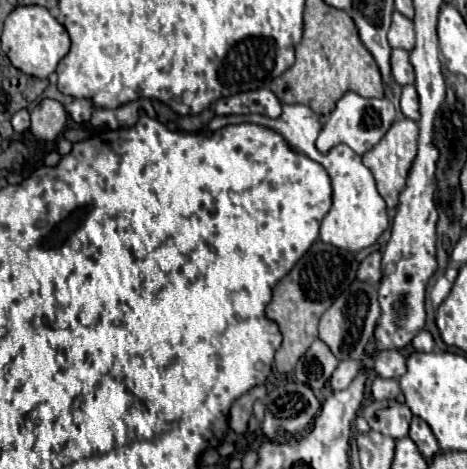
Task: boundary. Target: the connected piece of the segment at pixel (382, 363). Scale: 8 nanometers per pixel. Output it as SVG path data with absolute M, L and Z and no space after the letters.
M382 350L374 362L374 370L382 378L400 378L406 372L406 358L400 350Z

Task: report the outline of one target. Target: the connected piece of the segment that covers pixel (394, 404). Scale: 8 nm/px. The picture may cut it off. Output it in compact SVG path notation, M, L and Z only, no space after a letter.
M372 400L362 408L364 420L372 430L392 436L394 440L408 436L412 412L398 400Z

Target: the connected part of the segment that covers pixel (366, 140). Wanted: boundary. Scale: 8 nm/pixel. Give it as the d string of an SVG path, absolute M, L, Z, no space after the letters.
M348 92L336 102L336 108L328 116L326 124L322 126L322 132L320 132L318 140L316 140L316 148L318 148L318 152L328 154L334 146L346 144L356 154L362 156L364 152L368 152L370 148L374 148L380 142L380 138L388 132L394 118L396 118L396 110L394 110L394 104L388 98L380 98L380 100L362 98L362 96L354 94L354 92Z

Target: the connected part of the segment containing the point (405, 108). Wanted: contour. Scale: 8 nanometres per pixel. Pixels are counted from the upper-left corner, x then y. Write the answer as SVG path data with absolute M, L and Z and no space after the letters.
M412 84L402 88L400 110L402 110L402 114L404 114L406 118L410 118L410 120L414 120L414 122L420 118L420 114L418 114L418 94L416 94L416 90L414 90Z

